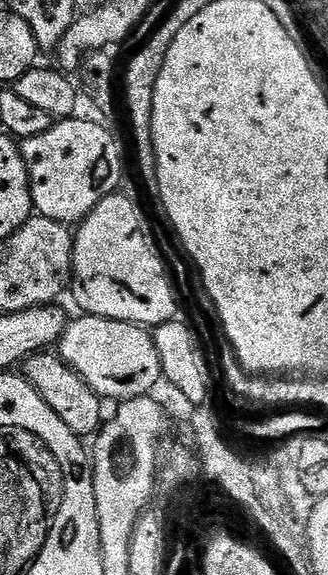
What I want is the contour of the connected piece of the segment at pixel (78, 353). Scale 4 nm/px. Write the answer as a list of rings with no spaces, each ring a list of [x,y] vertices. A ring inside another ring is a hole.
[[[95,314],[78,316],[78,319],[71,321],[62,333],[62,341],[57,343],[57,353],[63,362],[69,362],[70,367],[79,374],[90,387],[98,393],[103,400],[118,398],[138,398],[151,393],[150,390],[157,382],[163,381],[162,365],[158,349],[154,343],[153,333],[145,326],[137,326],[134,322],[121,322],[120,320],[108,320]]]

